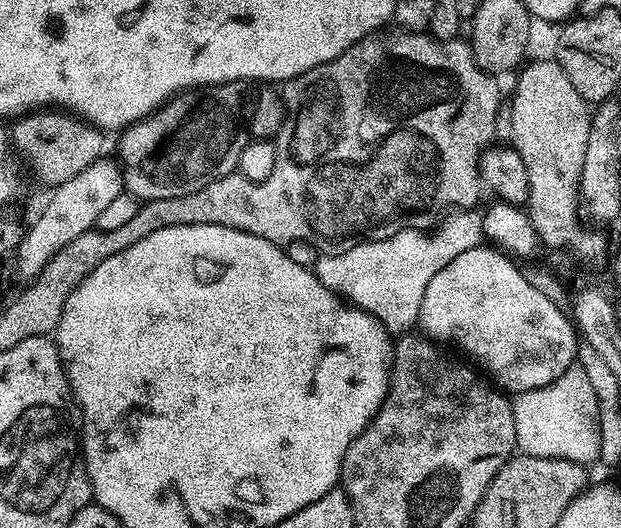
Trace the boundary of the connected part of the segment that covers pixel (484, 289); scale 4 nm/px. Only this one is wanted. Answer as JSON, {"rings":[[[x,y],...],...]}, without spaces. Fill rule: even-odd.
{"rings":[[[483,245],[468,249],[468,253],[460,253],[460,257],[448,261],[448,265],[444,265],[444,269],[428,281],[428,289],[424,289],[417,326],[421,334],[431,340],[442,345],[455,343],[460,350],[467,351],[475,359],[473,362],[503,392],[521,393],[540,389],[560,377],[560,373],[569,367],[575,366],[580,337],[571,318],[562,313],[563,308],[544,297],[544,293],[530,283],[529,274],[523,271],[522,275],[521,269],[512,260],[497,246]]]}

